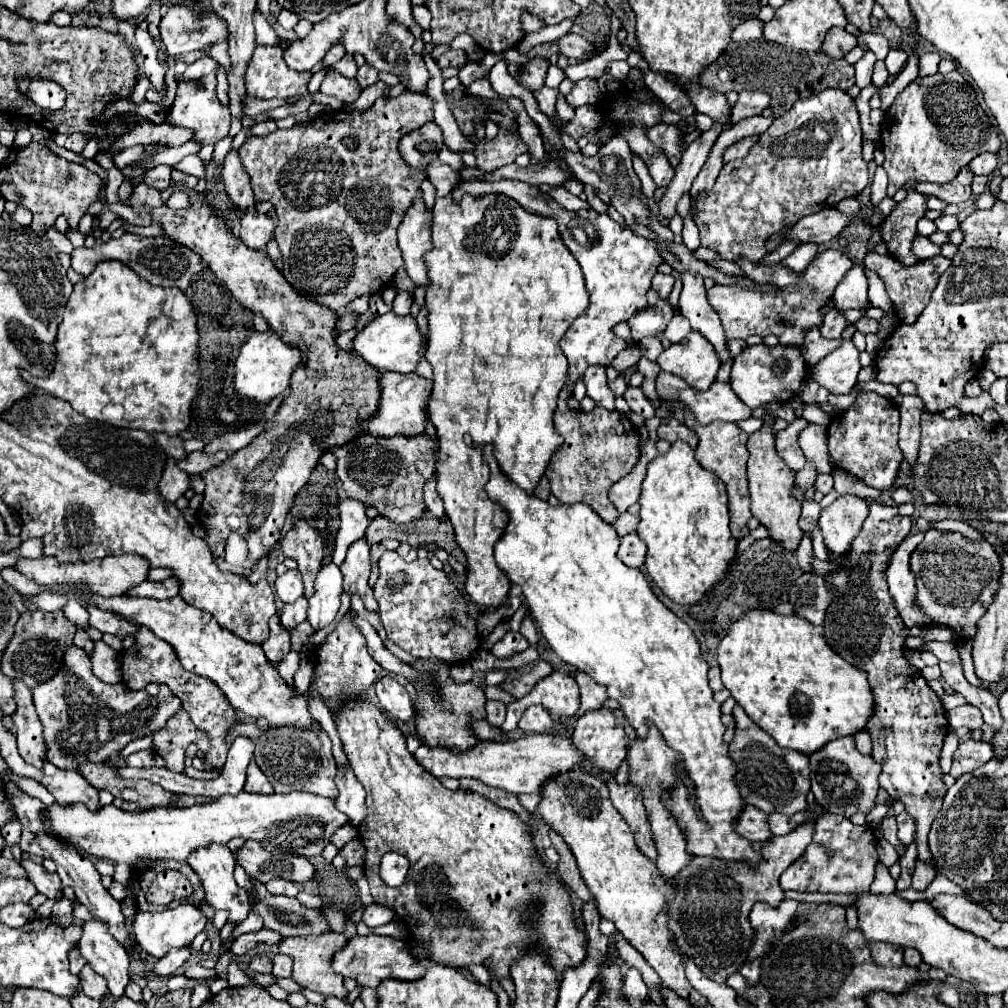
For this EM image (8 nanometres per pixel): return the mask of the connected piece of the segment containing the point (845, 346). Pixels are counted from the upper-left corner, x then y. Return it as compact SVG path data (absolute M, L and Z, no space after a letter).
M848 325L842 333L842 345L832 351L830 355L826 355L818 365L814 365L812 369L812 379L826 387L830 393L836 395L846 395L852 391L852 387L856 385L856 377L860 371L860 361L858 361L858 349L852 345L850 335L856 329L852 325Z

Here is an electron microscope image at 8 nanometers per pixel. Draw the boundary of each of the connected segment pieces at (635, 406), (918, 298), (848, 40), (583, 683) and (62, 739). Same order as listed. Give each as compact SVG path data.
M628 387L626 393L624 393L624 399L626 399L626 403L630 405L630 409L632 409L634 413L642 415L644 419L654 417L656 411L654 411L654 407L646 401L646 397L644 397L644 393L642 393L642 387Z
M866 253L864 257L864 267L868 267L870 271L878 273L880 279L886 285L886 293L894 303L894 311L898 315L898 319L902 323L916 323L916 317L920 317L920 313L926 309L928 301L930 301L930 293L934 291L934 287L938 285L940 275L944 273L946 267L946 257L936 255L932 259L924 259L918 261L916 265L908 267L908 265L900 265L900 261L892 259L892 255L878 255L878 253Z
M830 29L826 33L826 39L824 39L824 45L822 45L822 51L830 57L844 57L852 47L856 47L856 37L850 35L846 29Z
M574 671L572 677L580 687L580 709L578 709L578 713L582 715L584 711L600 709L602 703L608 699L606 689L602 685L598 685L596 681L592 681L592 677L588 677L582 671Z
M68 645L68 649L64 651L64 665L60 667L60 673L56 673L52 681L36 685L32 689L32 695L36 713L44 725L48 761L60 769L74 769L74 771L76 765L80 765L80 761L108 761L114 751L122 751L130 741L152 735L156 729L160 729L160 725L164 725L164 721L168 721L168 717L172 717L172 713L176 713L176 709L182 707L180 699L170 693L168 685L150 683L144 689L130 691L126 689L124 683L110 685L100 681L92 673L90 655L76 645Z

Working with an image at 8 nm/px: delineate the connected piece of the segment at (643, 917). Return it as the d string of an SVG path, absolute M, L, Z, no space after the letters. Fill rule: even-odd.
M570 769L566 775L544 781L540 797L536 815L560 833L574 853L580 875L596 899L600 917L612 921L624 939L646 957L662 983L692 1005L704 1005L704 1001L698 1001L700 995L684 975L680 949L688 953L712 981L726 981L728 975L738 971L740 965L746 963L746 953L754 935L748 921L752 905L756 901L766 901L776 907L784 899L778 879L784 869L804 853L816 829L816 821L812 821L812 825L800 825L800 829L792 829L792 833L784 837L774 835L768 841L752 843L752 847L762 853L756 865L750 861L694 857L688 869L680 873L676 897L672 885L662 879L656 865L636 849L634 835L614 809L604 781L584 769ZM680 933L682 943L674 943Z

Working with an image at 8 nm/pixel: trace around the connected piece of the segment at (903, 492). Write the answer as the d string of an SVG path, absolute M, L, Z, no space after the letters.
M894 488L891 491L891 496L897 504L913 503L915 496L905 488Z

